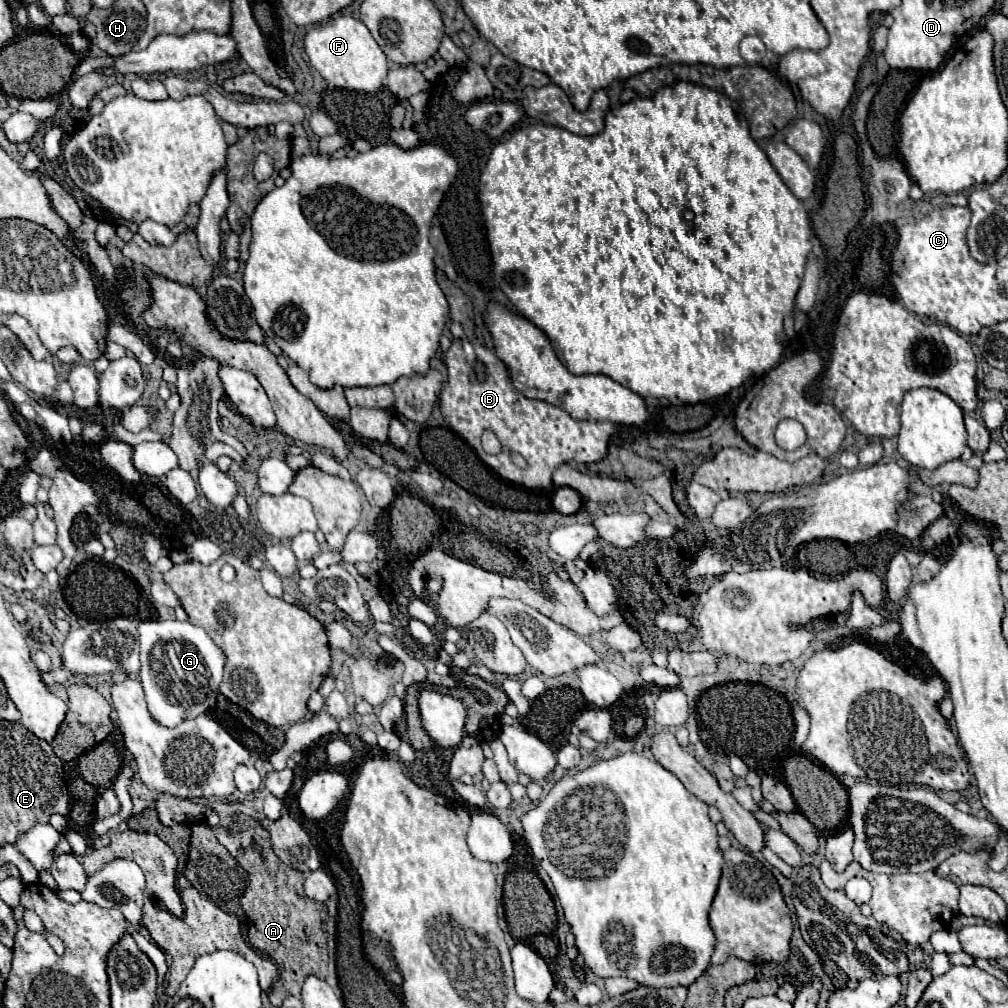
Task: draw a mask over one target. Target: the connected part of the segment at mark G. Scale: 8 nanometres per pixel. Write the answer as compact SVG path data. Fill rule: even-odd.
M176 618L140 622L138 634L142 662L140 680L152 718L162 726L172 728L186 718L206 714L216 704L224 670L224 652L202 628Z

